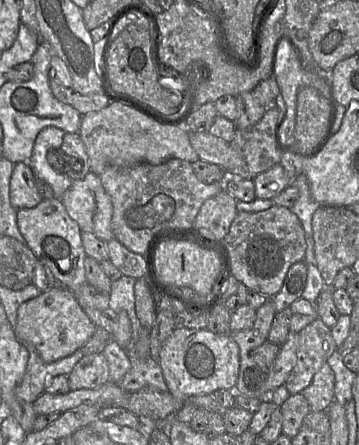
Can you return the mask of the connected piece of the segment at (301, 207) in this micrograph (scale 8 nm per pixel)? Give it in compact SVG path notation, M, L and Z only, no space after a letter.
M302 172L293 182L289 185L295 185L299 190L299 197L292 206L291 211L297 215L302 223L305 237L307 237L306 244L306 260L307 264L316 265L313 229L312 229L312 217L314 212L321 206L316 202L310 193L310 184L306 175Z

